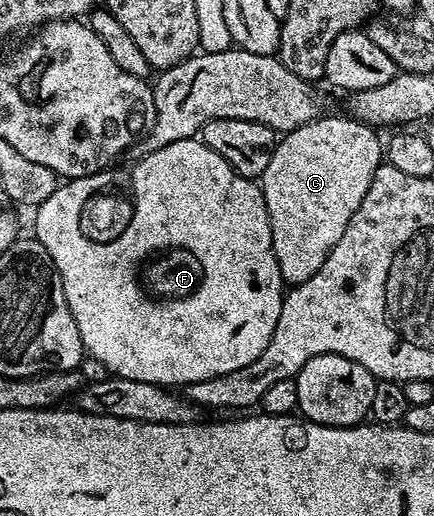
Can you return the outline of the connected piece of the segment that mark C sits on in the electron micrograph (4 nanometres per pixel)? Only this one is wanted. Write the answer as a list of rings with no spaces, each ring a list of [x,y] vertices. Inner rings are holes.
[[[343,114],[327,115],[287,132],[277,142],[270,165],[266,165],[258,180],[270,217],[274,257],[288,285],[310,281],[310,277],[322,269],[322,261],[330,257],[330,249],[334,249],[338,237],[346,233],[350,217],[354,217],[358,205],[362,205],[362,197],[366,197],[366,189],[370,189],[370,181],[374,181],[374,173],[382,165],[382,139],[373,128]]]

